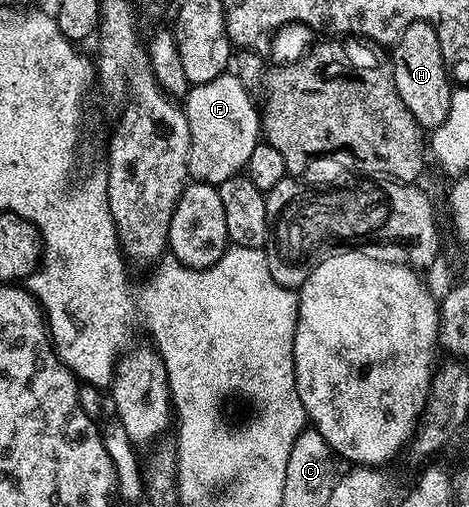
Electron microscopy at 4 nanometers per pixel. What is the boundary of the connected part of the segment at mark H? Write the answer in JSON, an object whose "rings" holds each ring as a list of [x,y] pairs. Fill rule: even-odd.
{"rings":[[[413,22],[404,30],[397,42],[393,43],[392,50],[394,50],[392,77],[396,92],[400,100],[404,100],[408,112],[412,112],[412,116],[423,131],[433,132],[444,124],[448,116],[452,93],[452,85],[450,86],[449,80],[446,79],[448,67],[440,52],[440,40],[434,27],[428,22]]]}

